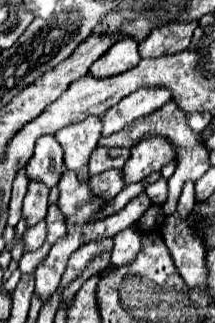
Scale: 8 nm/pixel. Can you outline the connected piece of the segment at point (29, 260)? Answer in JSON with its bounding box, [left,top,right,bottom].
[19,243,51,274]

